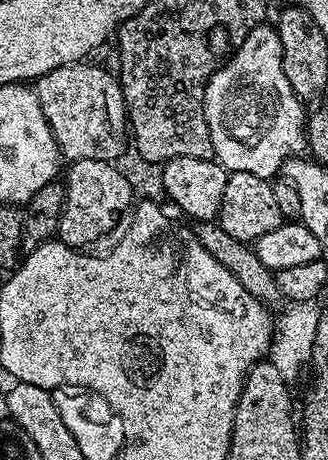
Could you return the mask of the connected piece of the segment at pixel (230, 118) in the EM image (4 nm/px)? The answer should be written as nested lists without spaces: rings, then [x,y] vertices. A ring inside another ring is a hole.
[[[264,22],[257,25],[253,30],[249,30],[245,42],[241,42],[241,46],[235,49],[220,64],[219,69],[208,78],[207,85],[203,91],[203,113],[207,119],[209,134],[213,142],[213,150],[215,151],[214,159],[222,164],[228,173],[244,172],[245,174],[257,174],[257,178],[261,178],[262,180],[271,180],[272,178],[278,177],[283,167],[283,161],[288,159],[296,150],[299,150],[299,147],[304,147],[305,112],[303,116],[303,108],[305,108],[304,101],[299,99],[299,95],[293,90],[293,86],[289,86],[289,78],[285,78],[285,66],[281,58],[281,40],[278,34],[276,34],[274,27],[270,23]]]

